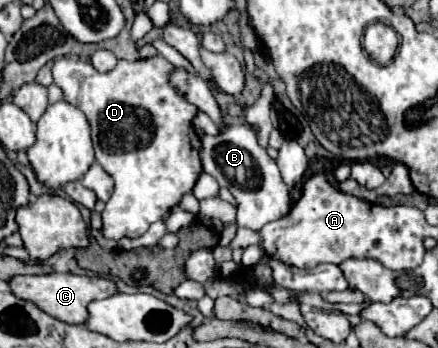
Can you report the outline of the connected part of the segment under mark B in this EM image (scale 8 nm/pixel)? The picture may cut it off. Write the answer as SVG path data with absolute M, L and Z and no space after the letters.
M231 124L219 136L201 138L203 172L217 178L217 182L231 190L237 200L237 224L259 230L271 220L287 216L291 210L291 190L281 178L279 166L263 146L257 144L255 132L247 124Z

